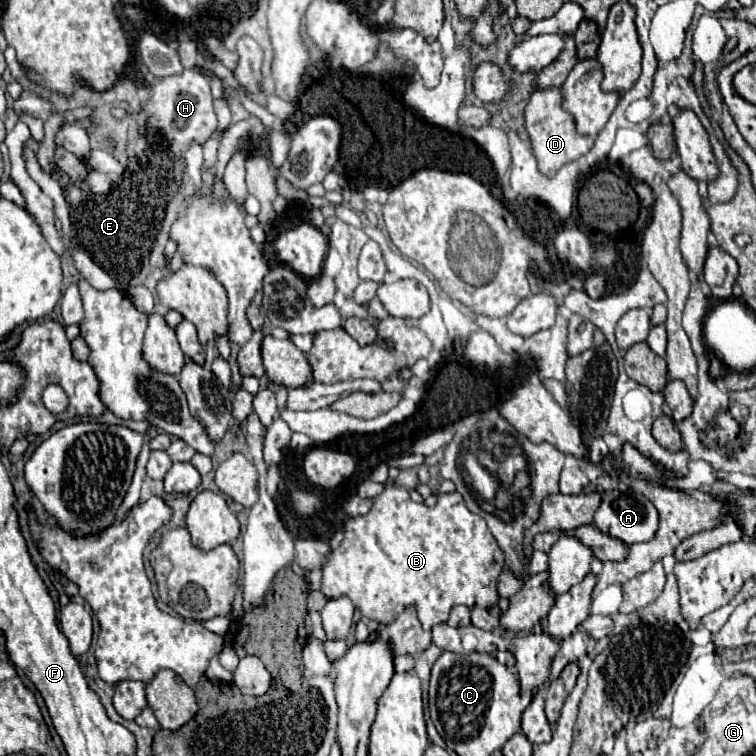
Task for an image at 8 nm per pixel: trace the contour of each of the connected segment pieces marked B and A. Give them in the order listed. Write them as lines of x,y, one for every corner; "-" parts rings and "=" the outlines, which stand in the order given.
387,485
387,489
373,499
373,507
367,515
347,519
345,537
333,551
329,565
325,565
327,569
323,569
321,591
329,599
347,595
365,617
375,619
381,625
395,621
407,605
417,605
423,629
431,629
433,625
447,621
453,605
473,607
473,603
477,603
491,607
493,603
499,603
495,581
503,565
503,551
487,529
487,523
467,509
459,493
439,495
437,505
427,507
425,503
415,503
403,487
=
615,489
615,491
605,491
601,495
601,505
599,505
599,509
593,517
593,525
599,531
603,531
603,533
607,533
607,535
611,535
619,541
623,541
627,545
633,545
633,543
649,541
655,535
657,513
655,513
653,503
647,497
643,497
639,493
633,493
633,491
621,493
621,491

